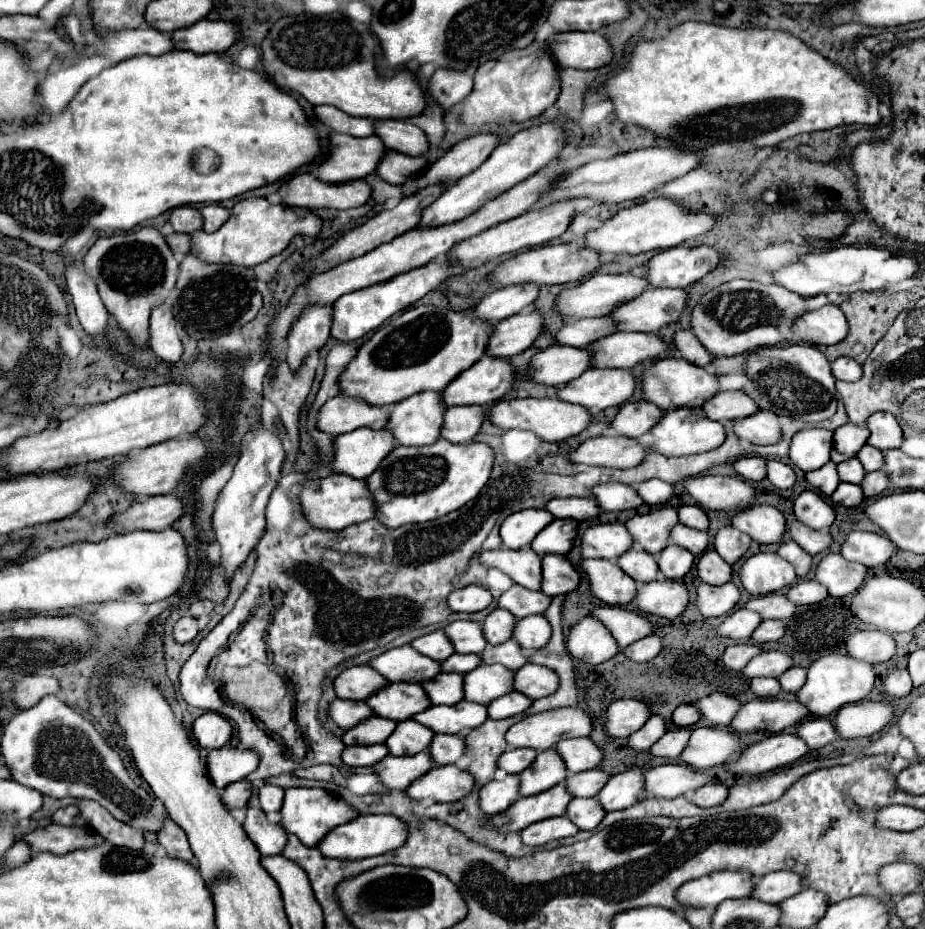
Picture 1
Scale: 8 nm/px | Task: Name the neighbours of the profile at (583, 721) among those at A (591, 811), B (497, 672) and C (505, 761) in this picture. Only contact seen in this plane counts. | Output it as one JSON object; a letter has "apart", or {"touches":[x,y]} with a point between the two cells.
{"A":"apart","B":"apart","C":{"touches":[523,747]}}

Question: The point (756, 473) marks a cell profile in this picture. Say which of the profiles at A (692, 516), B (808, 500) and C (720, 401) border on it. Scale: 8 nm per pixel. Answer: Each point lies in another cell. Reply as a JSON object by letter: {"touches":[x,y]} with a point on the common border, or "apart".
{"A":"apart","B":"apart","C":"apart"}

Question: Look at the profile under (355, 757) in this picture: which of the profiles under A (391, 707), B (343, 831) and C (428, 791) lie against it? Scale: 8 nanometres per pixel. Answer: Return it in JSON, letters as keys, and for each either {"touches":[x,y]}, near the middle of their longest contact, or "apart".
{"A":"apart","B":"apart","C":"apart"}

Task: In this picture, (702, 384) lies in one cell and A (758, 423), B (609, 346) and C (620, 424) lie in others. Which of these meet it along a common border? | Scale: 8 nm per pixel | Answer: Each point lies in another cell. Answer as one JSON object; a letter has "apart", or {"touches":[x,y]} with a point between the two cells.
{"A":"apart","B":{"touches":[658,357]},"C":{"touches":[653,403]}}

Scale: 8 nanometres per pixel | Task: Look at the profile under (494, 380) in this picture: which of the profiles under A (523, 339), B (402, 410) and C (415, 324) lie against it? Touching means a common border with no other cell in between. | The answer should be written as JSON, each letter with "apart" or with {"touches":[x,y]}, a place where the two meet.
{"A":{"touches":[497,357]},"B":{"touches":[440,402]},"C":{"touches":[461,372]}}

